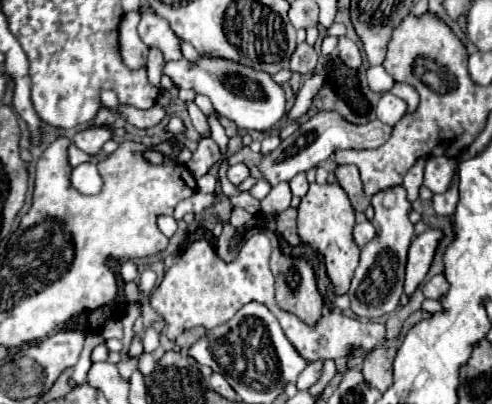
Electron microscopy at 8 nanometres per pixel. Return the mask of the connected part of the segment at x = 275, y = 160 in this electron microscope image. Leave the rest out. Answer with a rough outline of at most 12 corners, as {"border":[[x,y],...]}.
{"border":[[319,112],[257,162],[277,186],[337,148],[377,148],[391,126]]}

